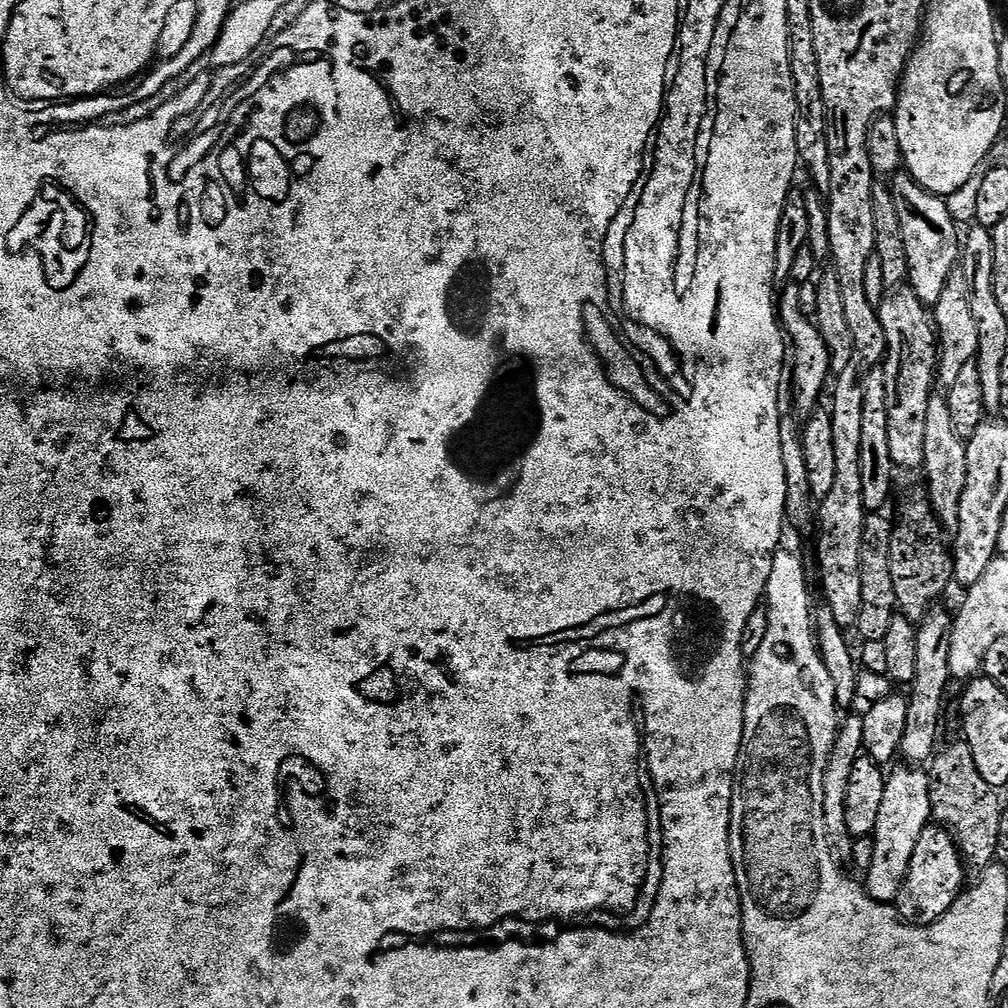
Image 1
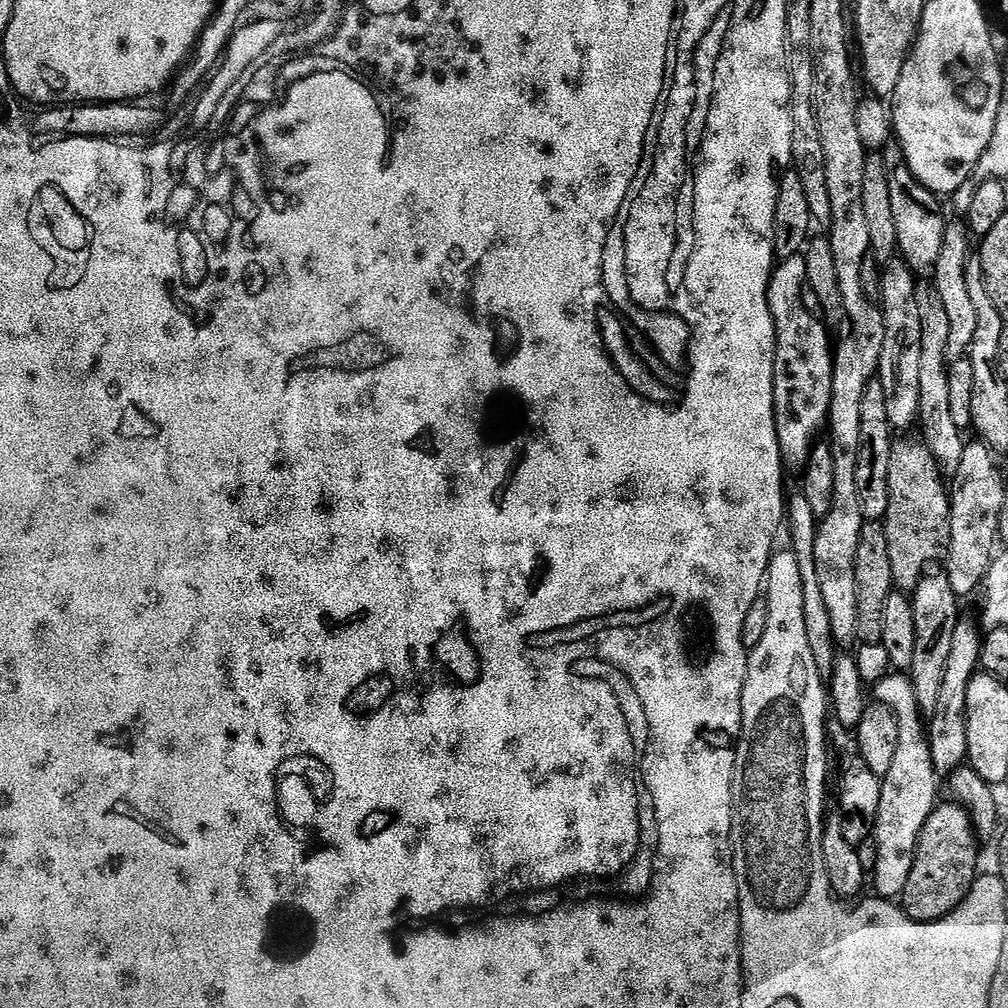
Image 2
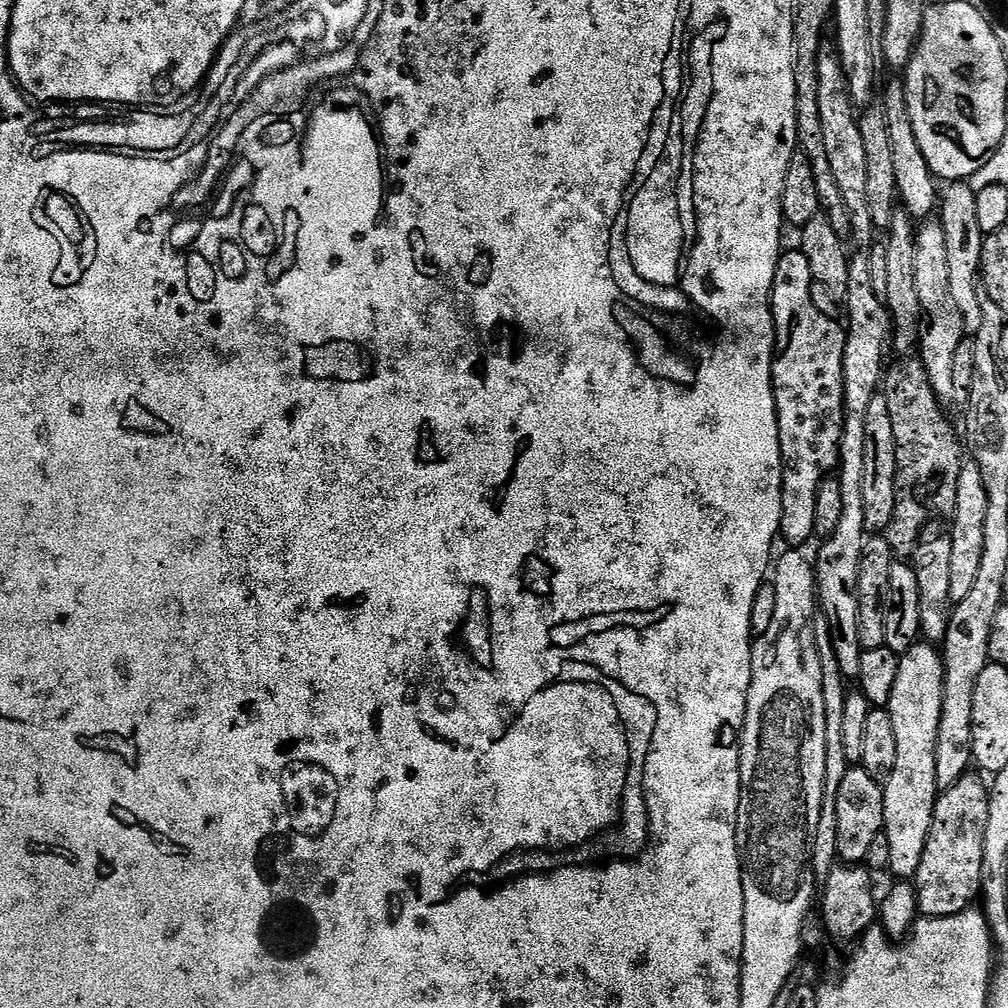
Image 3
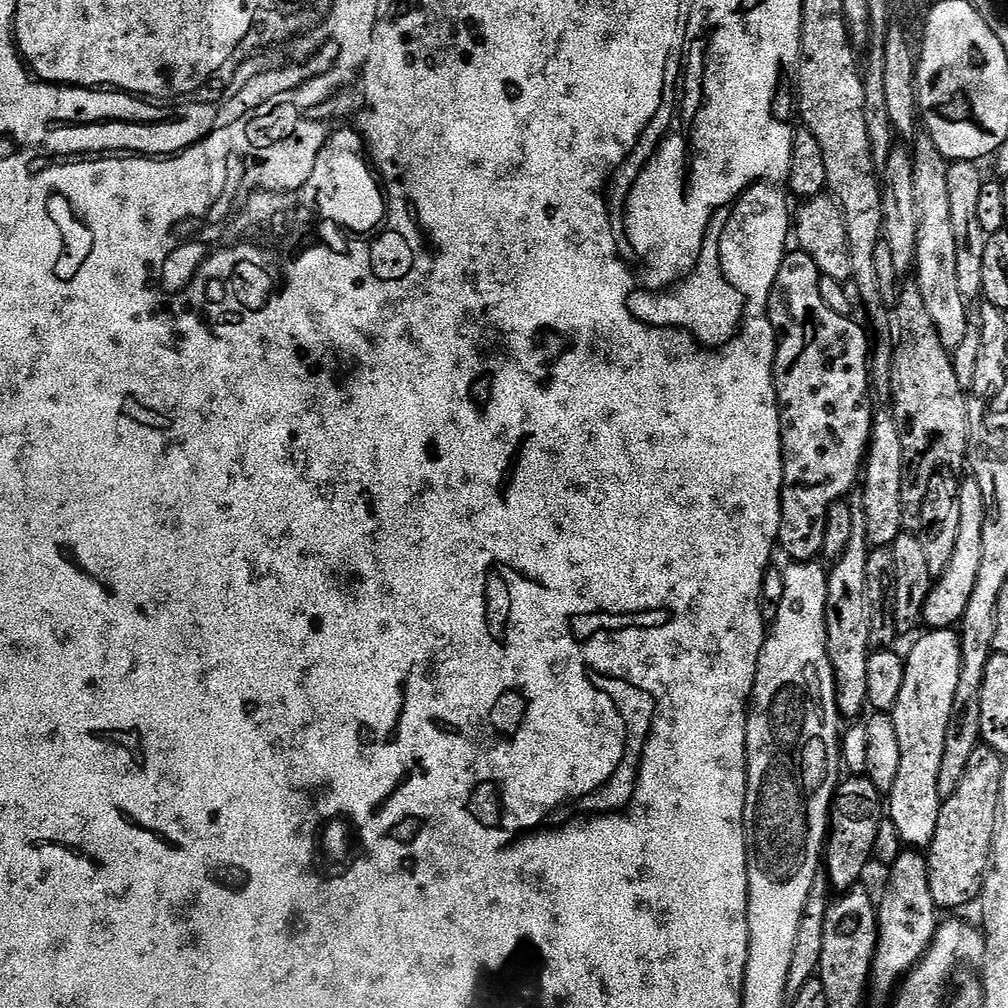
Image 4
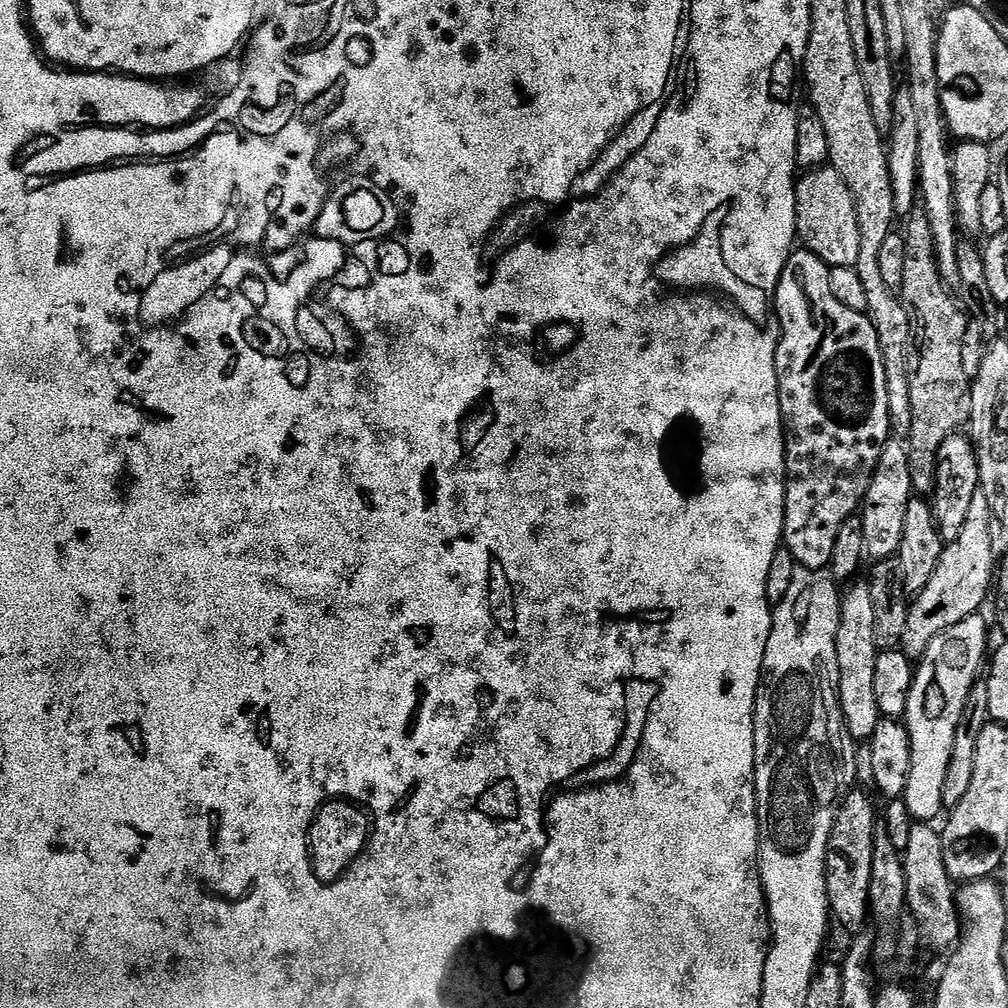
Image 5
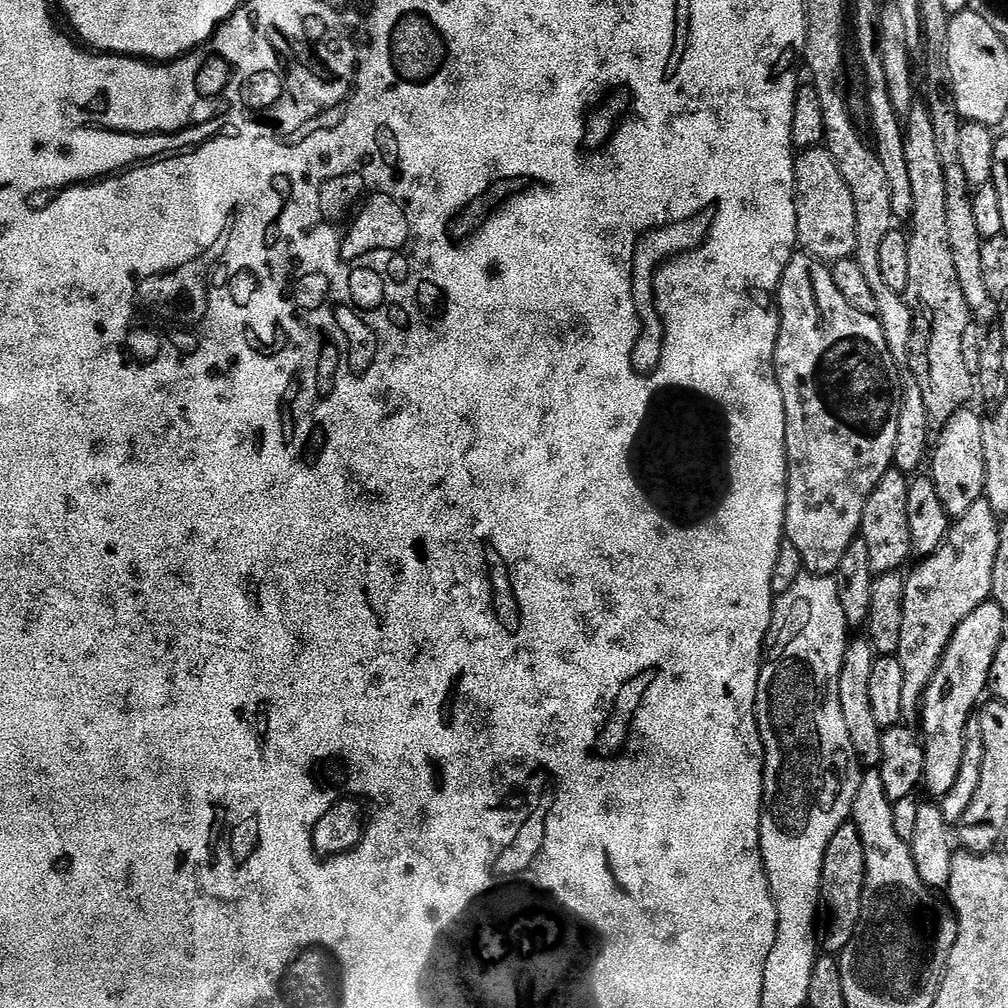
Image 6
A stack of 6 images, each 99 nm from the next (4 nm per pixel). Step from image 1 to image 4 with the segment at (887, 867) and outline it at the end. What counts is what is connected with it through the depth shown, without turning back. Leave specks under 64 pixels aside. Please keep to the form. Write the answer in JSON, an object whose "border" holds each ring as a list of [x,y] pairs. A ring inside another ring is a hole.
{"border":[[[937,628],[925,633],[906,652],[902,694],[898,694],[898,702],[890,713],[902,750],[898,778],[890,793],[890,824],[892,820],[897,834],[912,850],[927,849],[936,833],[942,803],[940,771],[946,761],[948,733],[953,727],[954,702],[966,676],[959,635],[952,628]]]}

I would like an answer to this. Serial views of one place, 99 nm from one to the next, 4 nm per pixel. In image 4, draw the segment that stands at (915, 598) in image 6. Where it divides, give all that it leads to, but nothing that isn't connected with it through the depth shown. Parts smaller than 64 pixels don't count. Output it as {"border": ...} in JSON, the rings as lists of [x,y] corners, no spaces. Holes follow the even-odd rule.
{"border":[[[971,478],[960,484],[960,505],[962,522],[958,526],[958,546],[954,546],[954,558],[950,566],[932,585],[932,591],[925,600],[923,623],[929,629],[952,628],[963,621],[970,596],[978,582],[978,569],[982,567],[982,526],[984,525],[984,499],[982,486]]]}

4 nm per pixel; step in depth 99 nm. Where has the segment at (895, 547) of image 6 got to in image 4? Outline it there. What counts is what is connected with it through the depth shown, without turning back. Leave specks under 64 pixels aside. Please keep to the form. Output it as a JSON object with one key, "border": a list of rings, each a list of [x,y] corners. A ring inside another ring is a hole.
{"border":[[[877,411],[872,426],[872,440],[868,444],[868,455],[862,469],[866,514],[866,534],[872,548],[892,548],[894,542],[905,531],[904,526],[904,447],[902,434],[891,411]]]}

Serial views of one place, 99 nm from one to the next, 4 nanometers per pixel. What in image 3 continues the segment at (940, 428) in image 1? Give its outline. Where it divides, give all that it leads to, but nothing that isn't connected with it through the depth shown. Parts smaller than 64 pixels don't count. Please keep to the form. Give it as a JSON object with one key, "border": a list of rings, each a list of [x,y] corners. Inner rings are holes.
{"border":[[[932,218],[919,225],[916,249],[914,271],[917,276],[918,302],[926,321],[926,331],[922,336],[922,363],[928,371],[936,395],[941,401],[948,402],[954,394],[954,354],[958,354],[958,346],[966,338],[966,333],[962,310],[958,310],[958,305],[954,303],[954,294],[950,294],[950,257],[946,254],[946,234],[939,219]]]}

